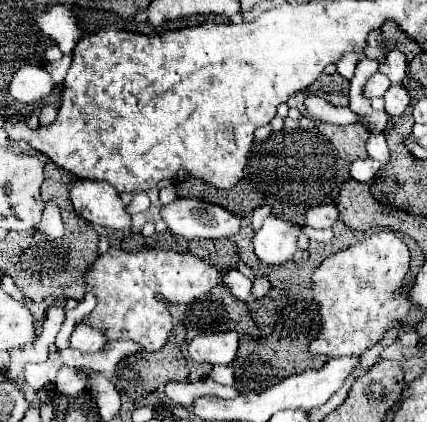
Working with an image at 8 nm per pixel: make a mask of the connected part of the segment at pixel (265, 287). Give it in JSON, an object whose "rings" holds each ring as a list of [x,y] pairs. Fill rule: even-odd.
{"rings":[[[256,277],[253,281],[252,294],[255,298],[263,298],[262,294],[266,294],[271,289],[271,283],[266,278]]]}

